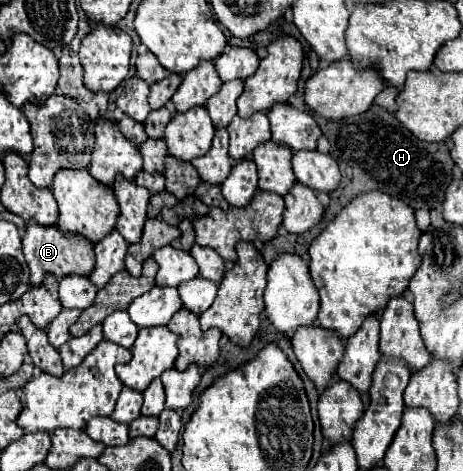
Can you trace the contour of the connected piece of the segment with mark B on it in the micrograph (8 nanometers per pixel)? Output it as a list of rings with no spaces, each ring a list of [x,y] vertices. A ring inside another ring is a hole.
[[[33,221],[27,223],[25,235],[23,235],[23,255],[29,263],[31,271],[31,285],[41,285],[45,273],[53,273],[55,277],[63,277],[69,273],[89,275],[95,265],[93,245],[83,239],[83,235],[77,233],[59,233],[57,225],[35,225]]]

